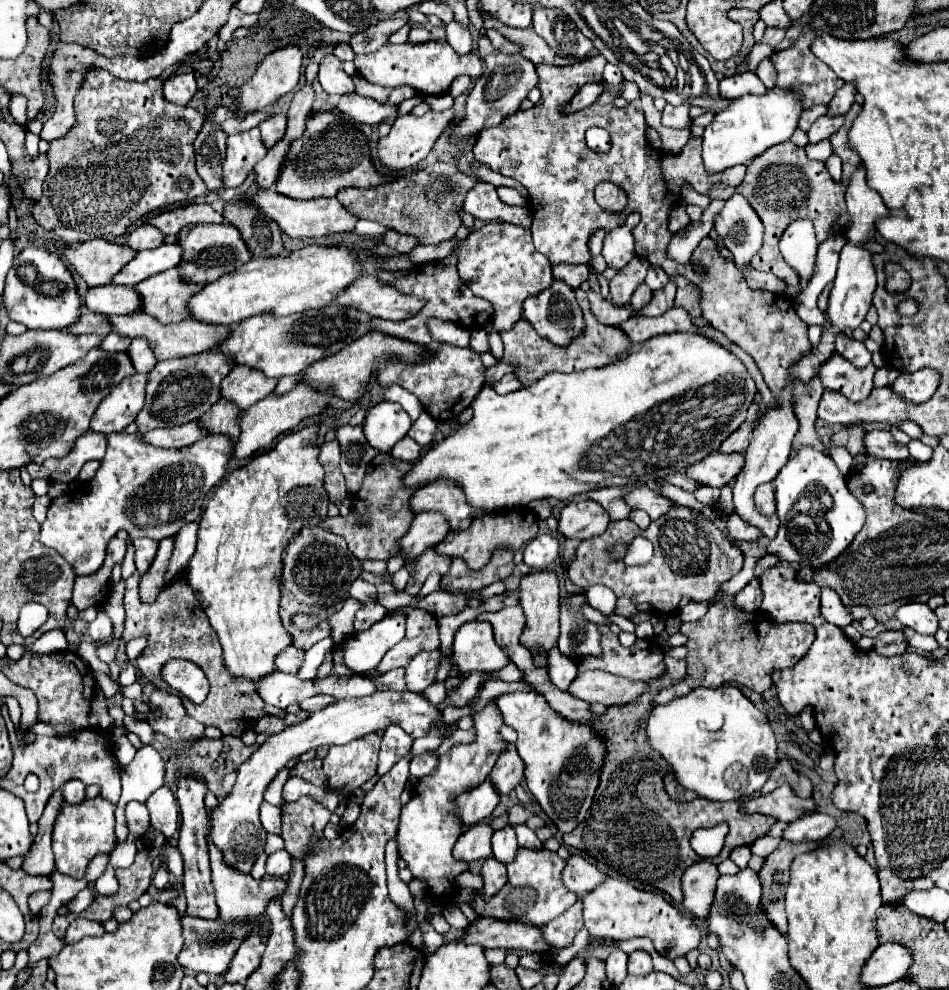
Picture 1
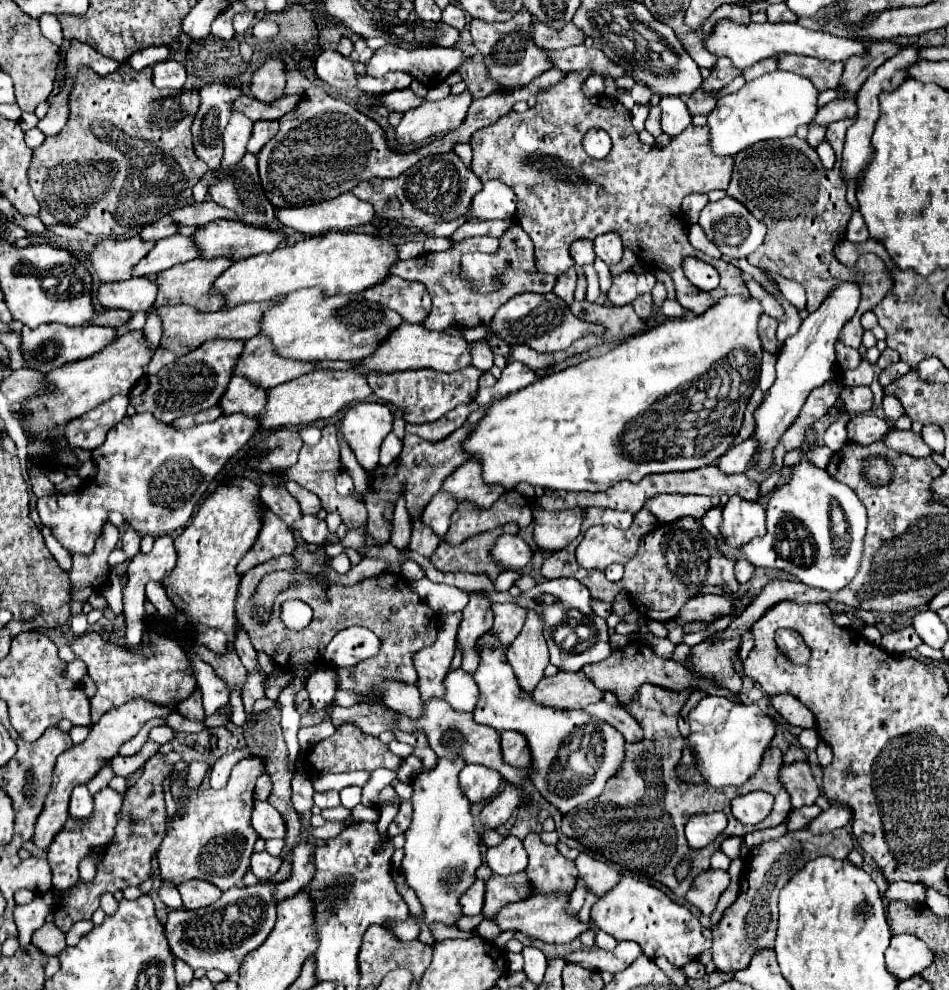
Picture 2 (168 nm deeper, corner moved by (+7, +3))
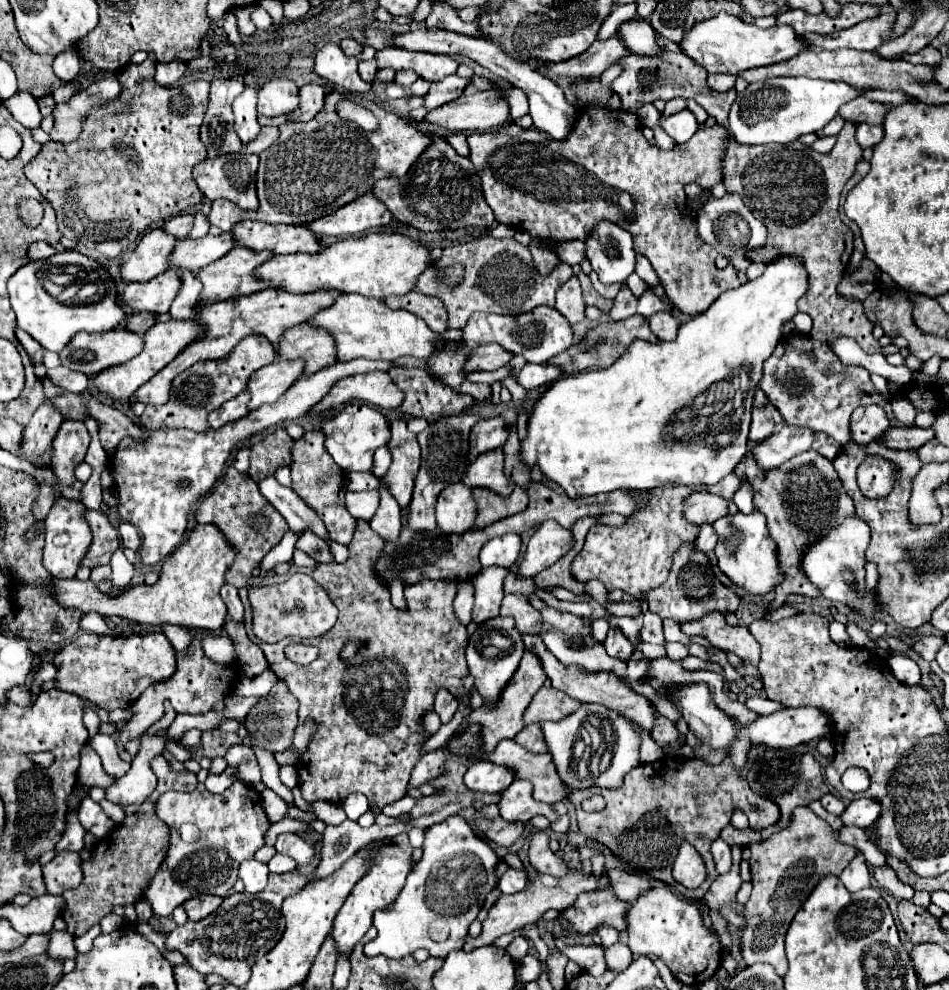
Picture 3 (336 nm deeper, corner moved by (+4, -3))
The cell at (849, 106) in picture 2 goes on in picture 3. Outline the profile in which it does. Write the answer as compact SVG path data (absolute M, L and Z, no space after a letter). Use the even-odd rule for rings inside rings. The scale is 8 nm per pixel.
M857 97L851 103L843 105L839 109L839 115L845 117L851 123L869 123L869 125L881 125L885 119L885 113L889 107L885 103L869 101L865 97Z

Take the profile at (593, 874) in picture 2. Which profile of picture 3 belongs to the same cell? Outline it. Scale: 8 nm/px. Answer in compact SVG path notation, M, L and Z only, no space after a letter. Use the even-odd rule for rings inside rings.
M609 869L607 875L611 879L611 887L615 889L617 897L627 903L635 903L635 899L639 899L639 895L643 895L643 891L651 889L649 879L627 873L623 869Z

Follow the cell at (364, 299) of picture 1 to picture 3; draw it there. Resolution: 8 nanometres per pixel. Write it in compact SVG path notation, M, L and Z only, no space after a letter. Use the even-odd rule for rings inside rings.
M411 291L407 295L391 295L391 299L385 299L385 303L391 309L405 309L425 319L427 325L437 333L443 333L447 329L447 309L437 297L429 297L419 291Z

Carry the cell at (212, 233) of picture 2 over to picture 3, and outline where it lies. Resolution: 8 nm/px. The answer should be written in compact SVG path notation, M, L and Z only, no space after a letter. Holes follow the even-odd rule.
M243 221L233 227L237 245L249 247L253 251L271 253L319 253L323 247L307 225L271 225L263 221Z

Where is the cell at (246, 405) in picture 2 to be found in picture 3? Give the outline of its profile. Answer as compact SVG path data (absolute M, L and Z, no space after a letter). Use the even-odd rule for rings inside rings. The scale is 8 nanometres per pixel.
M277 359L271 365L261 367L257 373L253 373L247 385L247 391L251 393L249 409L259 409L265 403L275 403L301 375L303 359Z

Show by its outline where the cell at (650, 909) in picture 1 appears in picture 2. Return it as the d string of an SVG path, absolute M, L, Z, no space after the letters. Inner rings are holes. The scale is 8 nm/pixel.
M620 877L620 881L610 889L610 893L598 897L590 911L590 919L598 929L606 931L616 941L634 941L650 959L666 957L676 967L694 961L698 953L710 949L712 945L702 935L700 921L686 907L672 903L660 889L634 877Z

